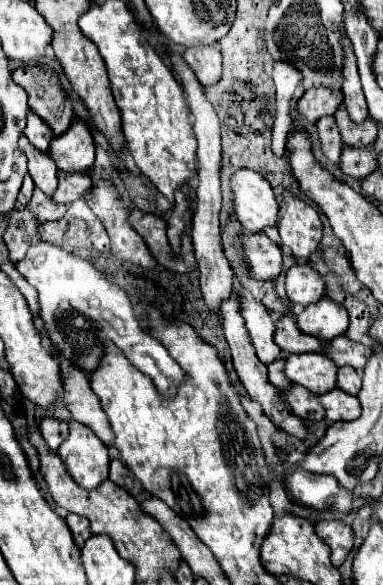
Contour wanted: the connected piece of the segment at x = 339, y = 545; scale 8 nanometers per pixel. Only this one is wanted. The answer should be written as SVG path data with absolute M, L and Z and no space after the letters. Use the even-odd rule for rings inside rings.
M338 520L318 522L316 534L322 542L326 542L332 550L332 564L338 568L354 548L354 530Z

